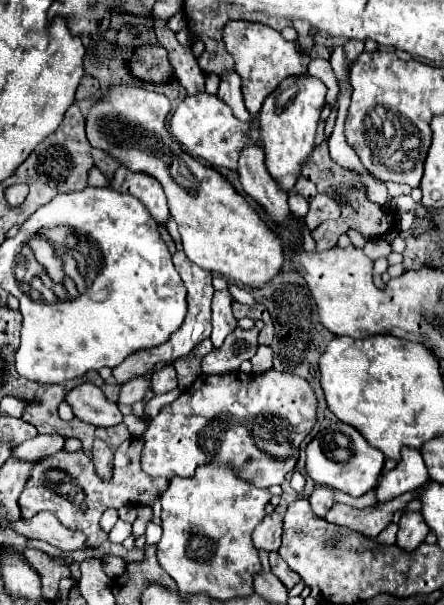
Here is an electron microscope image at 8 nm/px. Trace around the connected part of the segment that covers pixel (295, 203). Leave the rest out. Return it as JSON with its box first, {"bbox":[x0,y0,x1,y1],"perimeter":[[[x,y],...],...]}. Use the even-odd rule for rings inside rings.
{"bbox":[289,191,309,217],"perimeter":[[[291,191],[289,193],[289,209],[291,209],[291,213],[295,215],[295,217],[305,217],[307,215],[307,209],[309,209],[309,203],[307,203],[307,199],[303,199],[297,191]]]}

